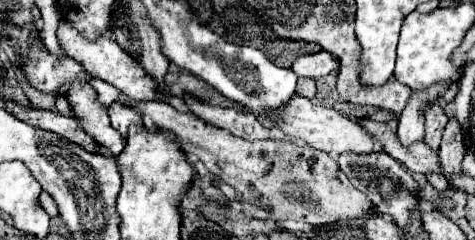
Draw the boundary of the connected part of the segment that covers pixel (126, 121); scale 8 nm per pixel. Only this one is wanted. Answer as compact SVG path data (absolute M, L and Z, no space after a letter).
M113 103L109 107L109 119L111 119L111 127L117 129L121 133L123 139L127 139L127 129L135 123L135 125L143 125L143 119L139 113L129 111L131 107L123 105L123 103Z

